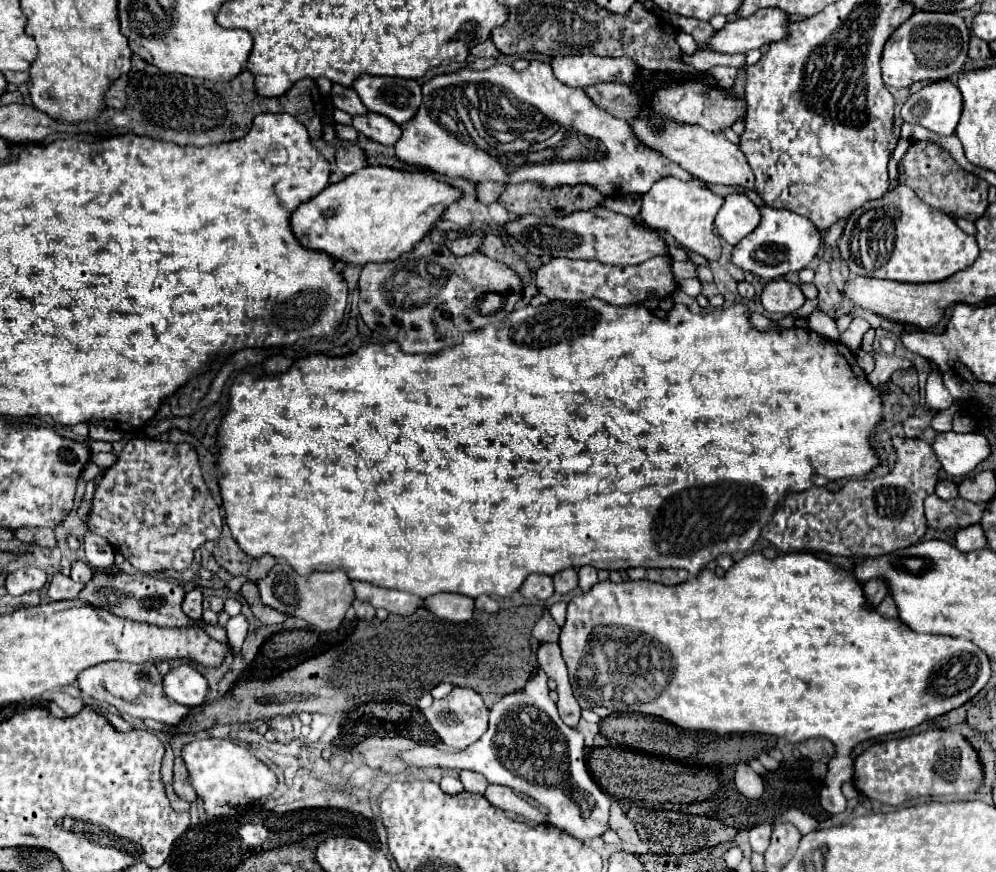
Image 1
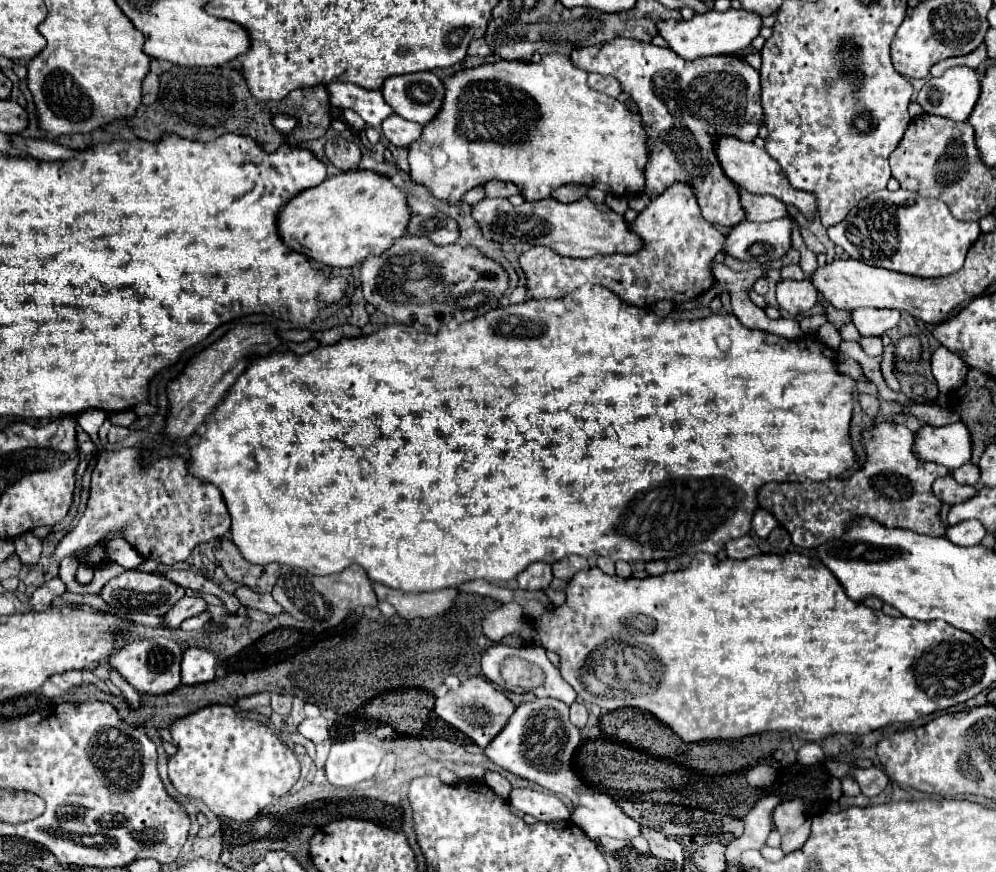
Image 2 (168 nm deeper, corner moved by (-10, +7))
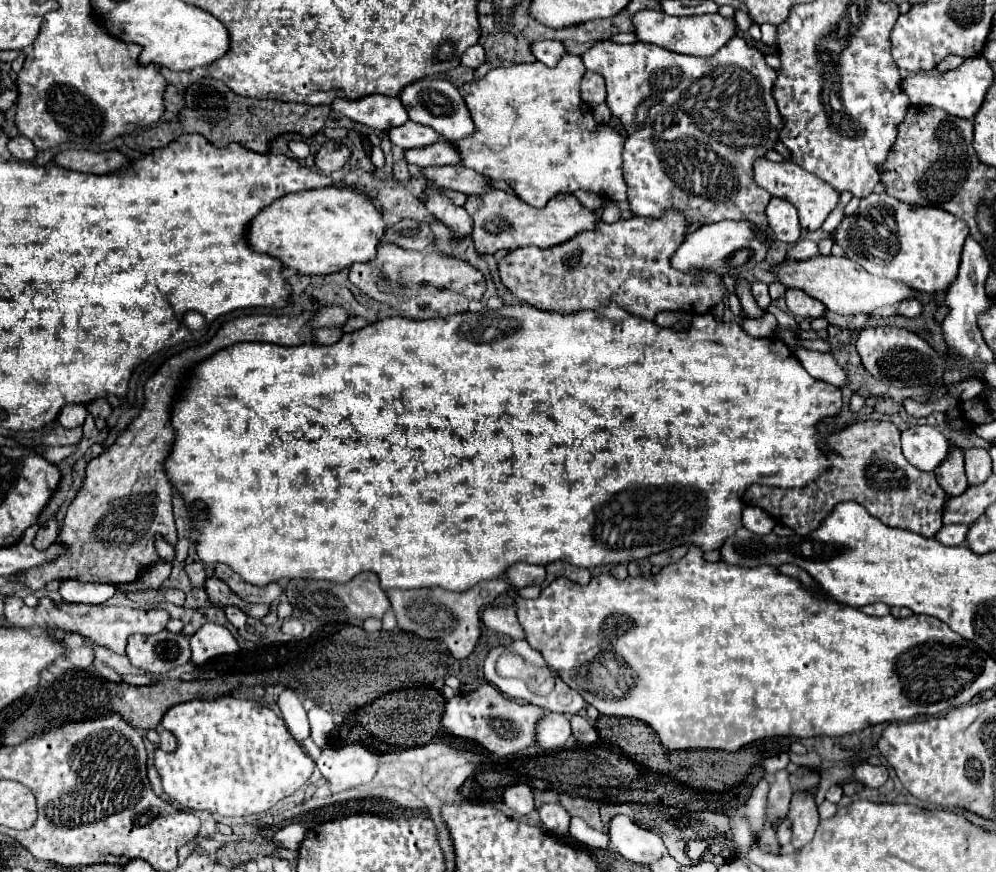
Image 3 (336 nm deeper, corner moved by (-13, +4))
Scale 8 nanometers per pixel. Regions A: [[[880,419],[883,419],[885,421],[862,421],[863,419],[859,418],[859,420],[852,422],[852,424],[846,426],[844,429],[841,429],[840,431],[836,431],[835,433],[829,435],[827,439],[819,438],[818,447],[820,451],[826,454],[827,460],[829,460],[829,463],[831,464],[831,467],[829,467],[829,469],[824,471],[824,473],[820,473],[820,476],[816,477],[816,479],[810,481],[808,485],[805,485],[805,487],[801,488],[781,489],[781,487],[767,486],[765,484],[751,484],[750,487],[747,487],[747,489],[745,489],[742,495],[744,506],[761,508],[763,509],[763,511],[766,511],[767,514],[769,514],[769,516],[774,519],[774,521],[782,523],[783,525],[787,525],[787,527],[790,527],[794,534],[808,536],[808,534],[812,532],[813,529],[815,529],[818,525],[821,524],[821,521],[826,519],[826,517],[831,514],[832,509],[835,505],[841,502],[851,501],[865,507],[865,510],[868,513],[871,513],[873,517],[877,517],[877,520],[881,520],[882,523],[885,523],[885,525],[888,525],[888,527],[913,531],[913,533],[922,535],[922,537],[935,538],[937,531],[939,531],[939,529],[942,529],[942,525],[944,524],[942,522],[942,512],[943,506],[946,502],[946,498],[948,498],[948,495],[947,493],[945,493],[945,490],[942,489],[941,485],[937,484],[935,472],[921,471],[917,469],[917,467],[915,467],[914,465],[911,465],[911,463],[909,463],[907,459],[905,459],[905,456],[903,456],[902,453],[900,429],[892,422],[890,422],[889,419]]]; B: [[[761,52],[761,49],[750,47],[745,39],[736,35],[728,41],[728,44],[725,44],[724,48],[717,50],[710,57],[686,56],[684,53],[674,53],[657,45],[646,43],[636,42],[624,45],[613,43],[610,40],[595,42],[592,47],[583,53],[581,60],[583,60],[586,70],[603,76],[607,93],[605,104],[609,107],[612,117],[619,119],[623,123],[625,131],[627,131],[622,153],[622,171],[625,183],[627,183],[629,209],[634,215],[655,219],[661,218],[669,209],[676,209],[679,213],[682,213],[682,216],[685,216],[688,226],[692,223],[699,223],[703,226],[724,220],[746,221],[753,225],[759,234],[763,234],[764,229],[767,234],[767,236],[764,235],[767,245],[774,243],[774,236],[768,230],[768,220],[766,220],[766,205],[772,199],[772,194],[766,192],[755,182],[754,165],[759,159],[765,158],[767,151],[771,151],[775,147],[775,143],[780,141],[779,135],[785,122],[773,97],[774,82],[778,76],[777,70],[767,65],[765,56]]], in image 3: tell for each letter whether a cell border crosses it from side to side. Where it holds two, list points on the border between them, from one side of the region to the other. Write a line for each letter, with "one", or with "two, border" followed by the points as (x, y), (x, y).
A: one
B: one

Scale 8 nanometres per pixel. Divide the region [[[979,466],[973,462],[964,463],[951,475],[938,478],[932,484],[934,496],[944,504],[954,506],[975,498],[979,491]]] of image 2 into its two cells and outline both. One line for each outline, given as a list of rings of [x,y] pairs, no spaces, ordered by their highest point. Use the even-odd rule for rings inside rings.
[[[973,462],[964,463],[957,470],[951,471],[952,478],[961,485],[978,486],[980,478],[979,466]]]
[[[948,475],[938,478],[933,482],[932,490],[934,496],[941,500],[942,503],[954,506],[956,504],[962,504],[962,502],[970,500],[970,498],[975,498],[978,494],[979,486],[958,484],[952,478],[952,475]]]

